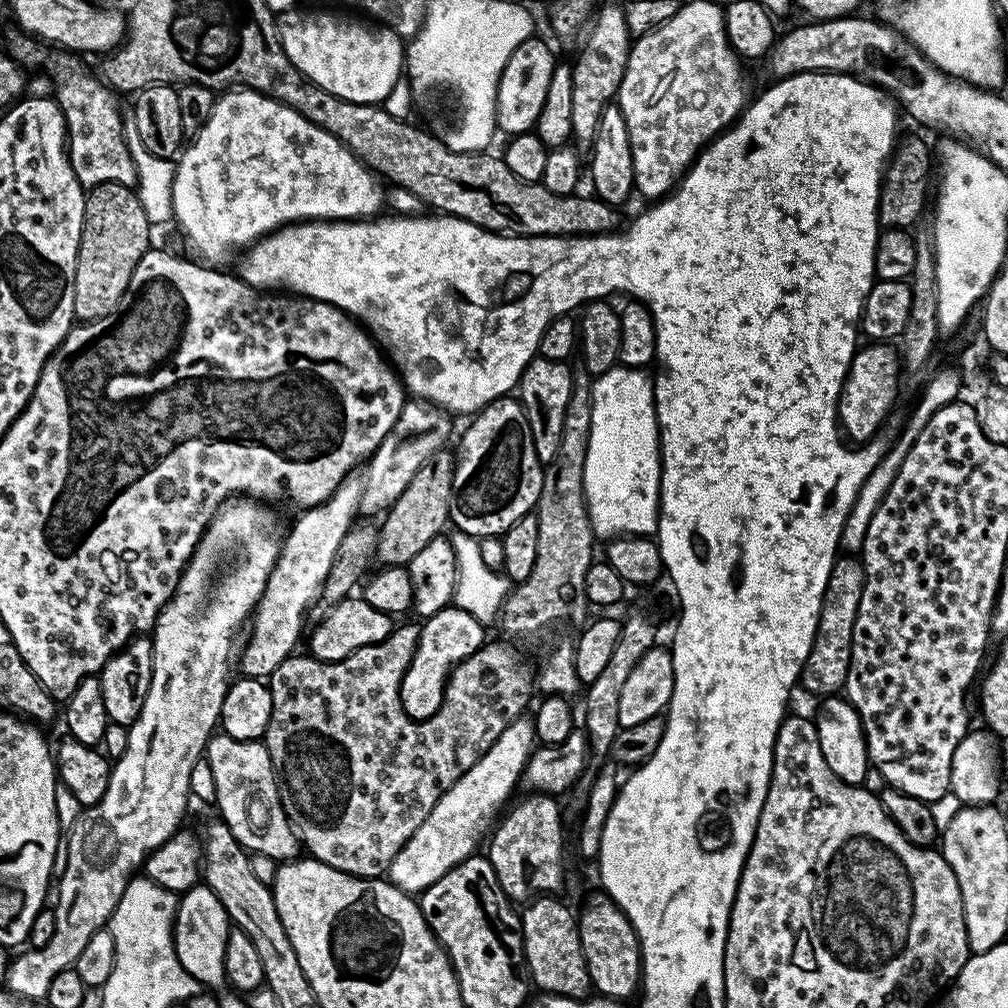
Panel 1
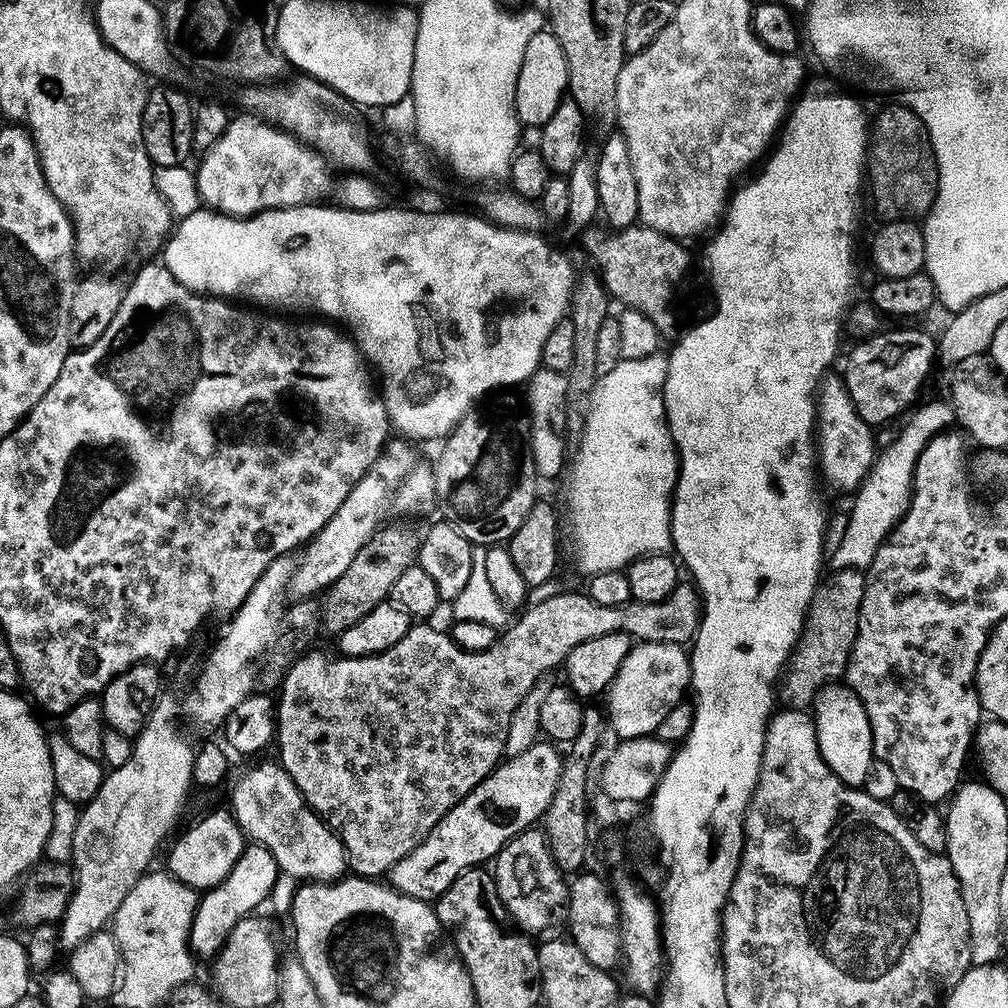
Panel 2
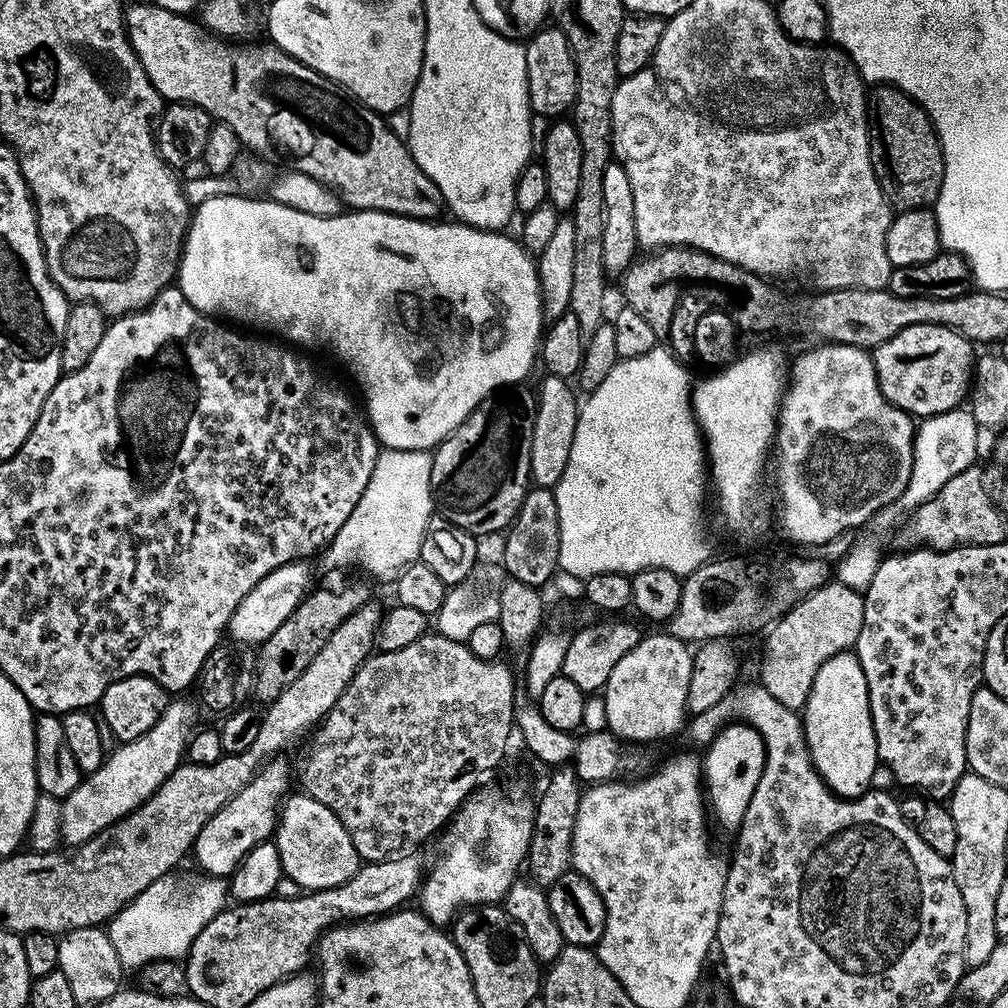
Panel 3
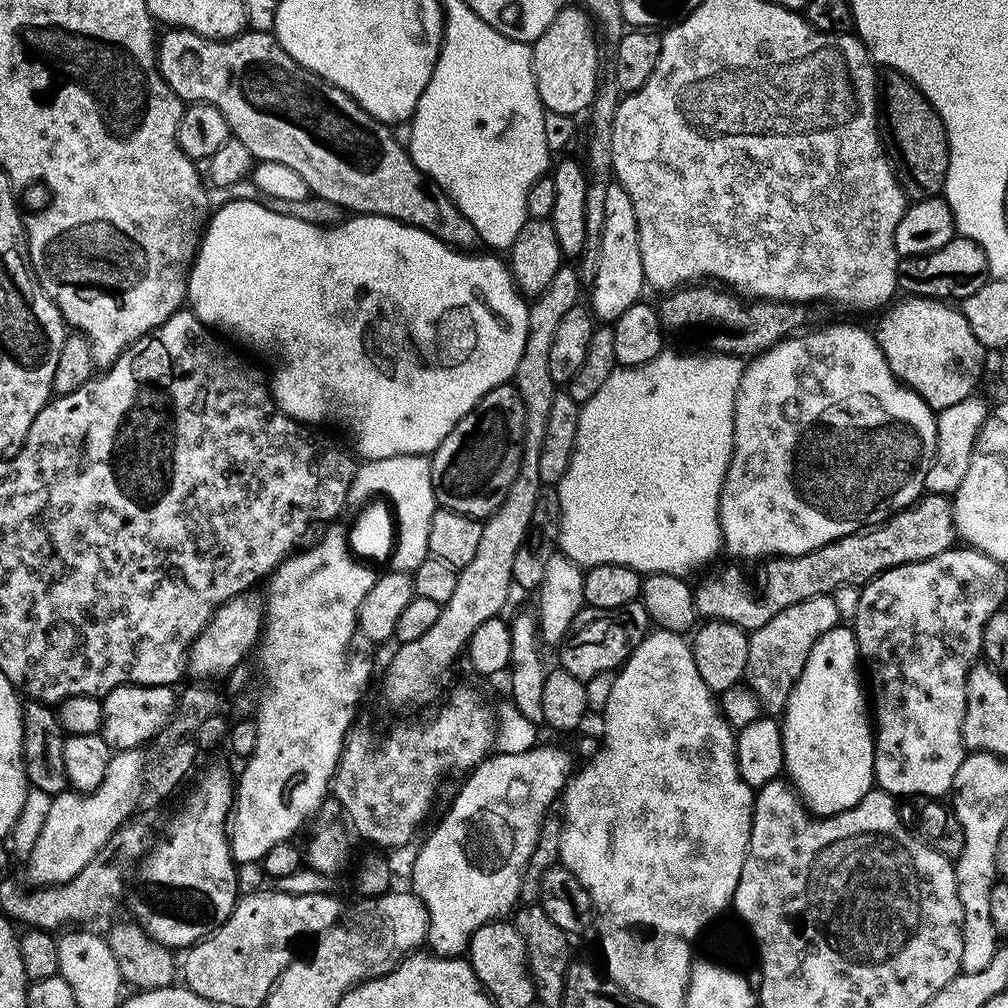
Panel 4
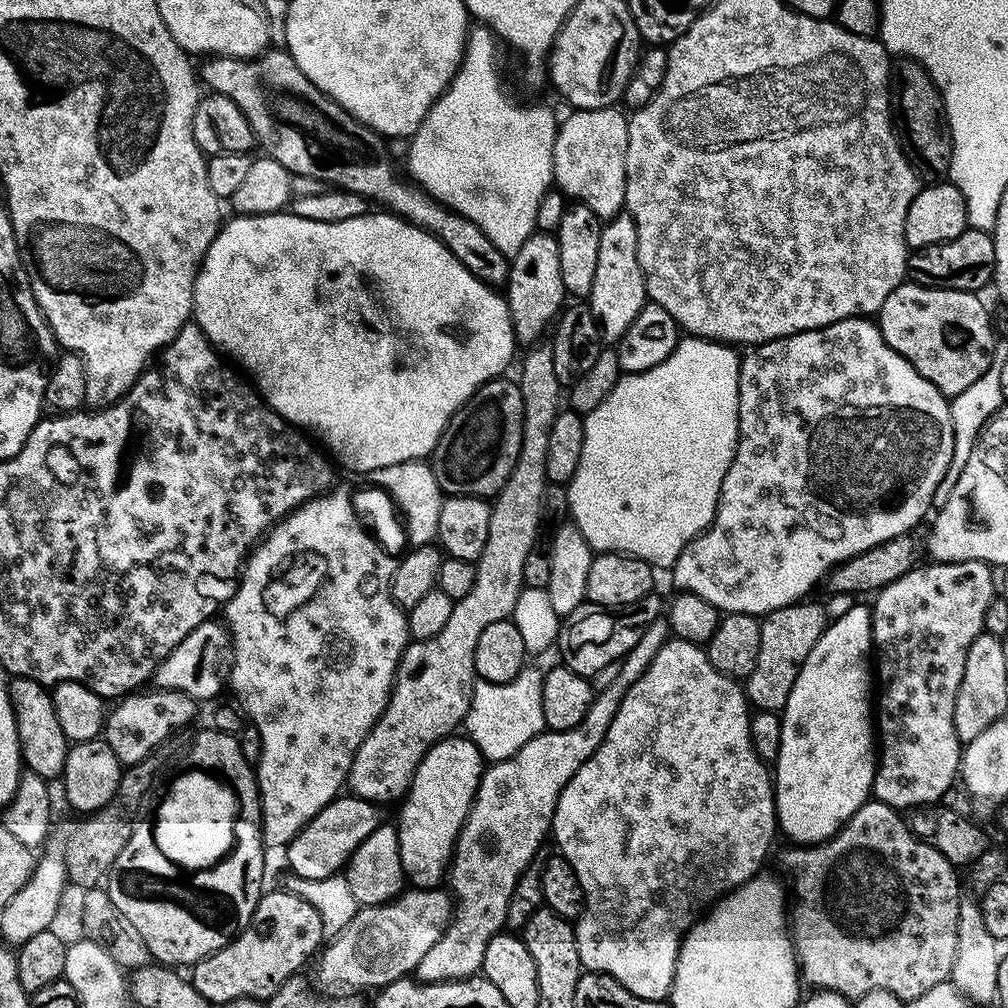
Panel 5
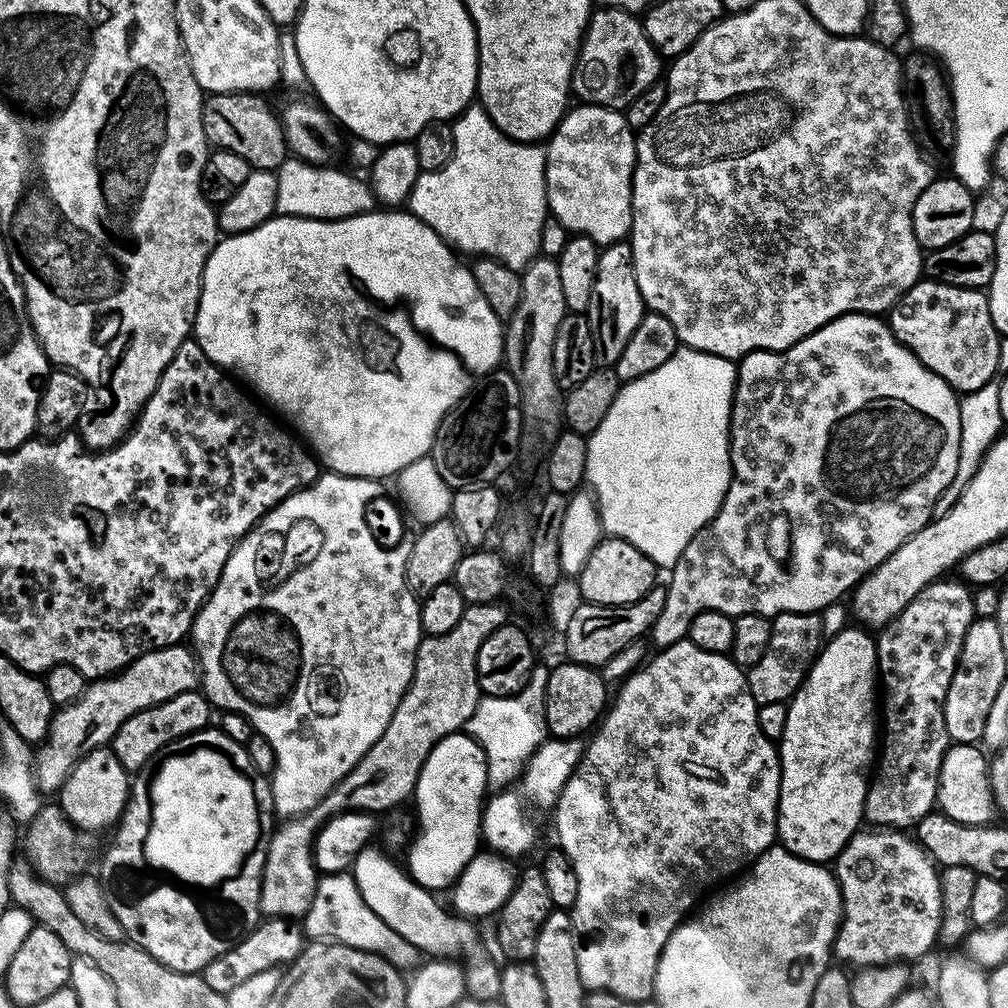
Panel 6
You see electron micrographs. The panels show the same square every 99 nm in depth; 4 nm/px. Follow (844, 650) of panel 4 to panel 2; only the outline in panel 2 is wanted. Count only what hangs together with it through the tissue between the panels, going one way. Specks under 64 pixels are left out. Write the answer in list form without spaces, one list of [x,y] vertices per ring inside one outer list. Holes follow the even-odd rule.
[[[829,682],[820,689],[814,705],[816,741],[822,758],[843,784],[863,785],[874,765],[872,731],[864,703],[844,682]]]

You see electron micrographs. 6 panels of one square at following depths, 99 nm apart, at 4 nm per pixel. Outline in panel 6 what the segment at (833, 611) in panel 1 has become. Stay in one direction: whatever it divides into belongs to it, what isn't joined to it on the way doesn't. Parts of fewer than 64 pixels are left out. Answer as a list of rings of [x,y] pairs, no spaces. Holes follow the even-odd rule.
[[[782,612],[771,621],[771,625],[772,637],[768,643],[768,649],[764,651],[764,657],[754,667],[747,669],[746,672],[748,690],[752,697],[756,699],[757,705],[778,702],[779,700],[787,701],[795,693],[802,679],[802,668],[800,672],[799,660],[806,659],[805,661],[807,661],[809,658],[815,657],[822,647],[822,629],[820,621],[815,615],[805,615],[803,612]]]

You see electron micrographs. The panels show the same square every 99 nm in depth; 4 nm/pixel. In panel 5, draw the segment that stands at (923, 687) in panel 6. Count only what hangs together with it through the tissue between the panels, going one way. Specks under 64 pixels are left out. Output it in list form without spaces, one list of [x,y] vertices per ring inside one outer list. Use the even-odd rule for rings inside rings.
[[[963,560],[962,562],[950,562],[942,564],[939,562],[928,562],[928,565],[917,566],[902,578],[898,578],[893,584],[888,584],[875,593],[871,601],[872,610],[872,647],[874,649],[874,672],[884,683],[884,689],[880,692],[880,704],[875,705],[874,720],[878,725],[878,763],[876,765],[876,777],[872,783],[872,796],[881,800],[882,803],[890,805],[897,810],[904,808],[916,808],[921,806],[932,806],[937,802],[943,801],[943,796],[947,794],[948,787],[952,783],[957,783],[960,770],[960,757],[962,755],[962,741],[956,737],[954,730],[954,698],[958,696],[958,686],[962,682],[962,670],[966,670],[966,654],[980,633],[985,631],[986,621],[993,607],[992,599],[996,596],[996,580],[992,577],[993,569],[985,564],[983,560]]]

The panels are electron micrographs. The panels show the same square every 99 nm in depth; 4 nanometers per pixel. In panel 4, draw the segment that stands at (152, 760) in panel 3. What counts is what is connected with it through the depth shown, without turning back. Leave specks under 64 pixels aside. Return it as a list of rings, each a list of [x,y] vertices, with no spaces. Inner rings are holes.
[[[131,748],[125,752],[116,752],[113,755],[110,766],[106,768],[106,778],[92,792],[80,793],[75,790],[65,790],[53,797],[50,810],[40,836],[34,844],[33,850],[26,856],[28,866],[26,874],[28,880],[36,888],[52,887],[55,884],[63,884],[77,876],[79,870],[92,861],[98,850],[107,842],[113,833],[133,815],[135,808],[141,807],[141,797],[144,796],[146,756],[141,749]]]

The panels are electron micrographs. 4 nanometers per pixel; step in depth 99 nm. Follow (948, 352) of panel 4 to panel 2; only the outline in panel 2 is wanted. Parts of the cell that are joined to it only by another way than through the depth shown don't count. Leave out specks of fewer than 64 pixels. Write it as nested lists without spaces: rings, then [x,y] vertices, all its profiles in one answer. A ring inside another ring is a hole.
[[[896,328],[893,332],[881,330],[874,336],[861,339],[848,356],[848,376],[846,375],[856,412],[870,426],[884,424],[887,420],[894,419],[899,412],[907,413],[921,399],[920,391],[923,390],[932,367],[937,367],[937,364],[937,341],[933,337],[931,340],[926,333],[919,332],[916,328]]]

